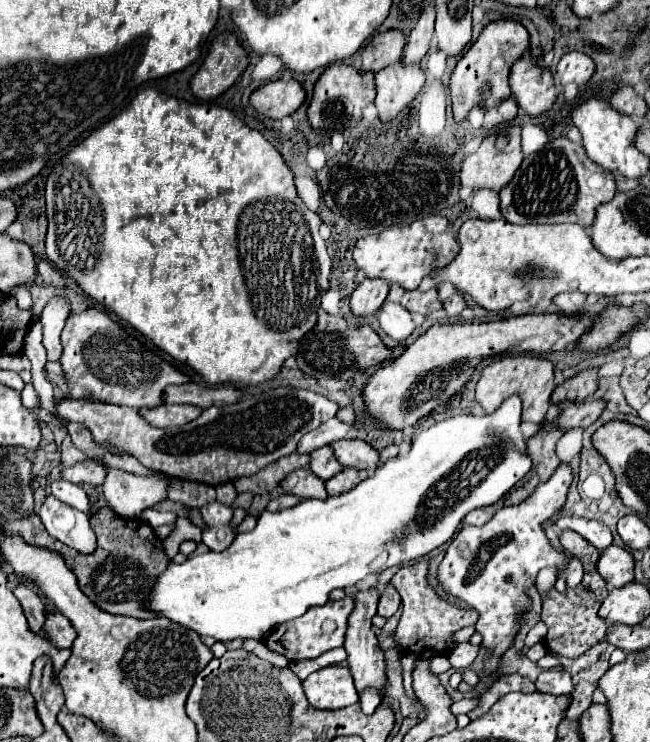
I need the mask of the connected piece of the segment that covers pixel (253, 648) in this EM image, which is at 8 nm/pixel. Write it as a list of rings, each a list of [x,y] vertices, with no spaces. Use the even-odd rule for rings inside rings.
[[[247,638],[247,640],[243,640],[243,646],[241,646],[241,648],[243,648],[245,652],[261,658],[261,660],[267,660],[267,662],[273,664],[273,666],[279,666],[279,668],[281,668],[281,666],[287,666],[287,664],[289,664],[289,662],[285,662],[283,656],[277,656],[277,654],[269,652],[269,648],[267,648],[263,642],[259,642],[259,640]]]

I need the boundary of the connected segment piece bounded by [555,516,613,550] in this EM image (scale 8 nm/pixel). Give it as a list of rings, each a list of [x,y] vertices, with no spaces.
[[[561,516],[555,522],[561,530],[575,530],[577,534],[581,534],[589,544],[593,544],[599,550],[605,550],[607,546],[611,546],[611,530],[597,520],[589,520],[589,518],[581,518],[581,516]]]

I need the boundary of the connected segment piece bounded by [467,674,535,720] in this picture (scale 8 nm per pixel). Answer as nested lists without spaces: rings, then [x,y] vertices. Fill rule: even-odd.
[[[505,674],[505,676],[499,676],[499,678],[493,682],[493,686],[491,686],[485,694],[479,696],[479,704],[477,704],[467,716],[469,716],[471,720],[483,716],[501,696],[505,696],[505,694],[509,694],[509,692],[517,692],[517,690],[519,690],[519,692],[533,692],[535,686],[533,686],[531,680],[523,678],[521,674]]]

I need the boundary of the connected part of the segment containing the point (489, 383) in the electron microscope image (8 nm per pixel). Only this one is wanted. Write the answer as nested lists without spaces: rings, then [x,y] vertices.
[[[523,354],[521,356],[505,356],[481,370],[481,378],[477,382],[477,402],[483,406],[483,410],[487,414],[491,414],[493,410],[497,410],[501,406],[501,402],[509,394],[519,394],[523,400],[523,420],[539,424],[545,420],[547,408],[549,408],[549,398],[551,398],[553,390],[555,390],[555,382],[553,382],[551,360],[533,358],[527,354],[525,356]]]

